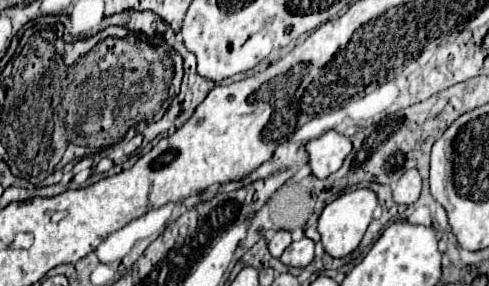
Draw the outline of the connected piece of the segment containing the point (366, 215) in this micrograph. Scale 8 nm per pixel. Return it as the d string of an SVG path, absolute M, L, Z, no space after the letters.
M355 189L329 203L319 217L319 235L325 253L329 253L331 257L345 257L353 253L373 219L375 207L377 207L377 195L371 189Z

